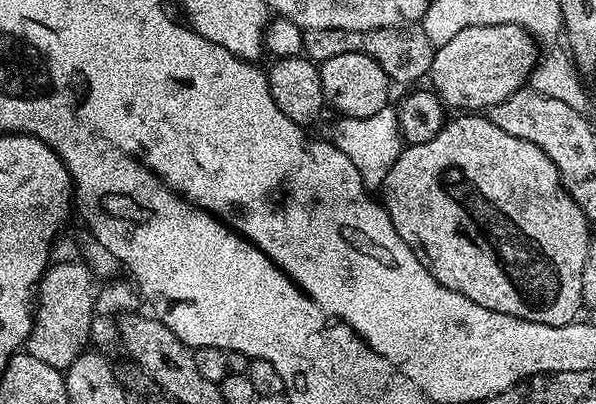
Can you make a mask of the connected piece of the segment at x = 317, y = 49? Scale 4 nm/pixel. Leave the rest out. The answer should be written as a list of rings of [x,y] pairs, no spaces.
[[[422,26],[382,27],[368,31],[353,29],[306,29],[303,31],[302,54],[318,65],[329,61],[329,57],[341,57],[341,53],[357,53],[363,51],[365,57],[373,57],[381,69],[385,69],[388,80],[392,84],[415,83],[431,70],[431,62],[437,48],[425,37]]]

